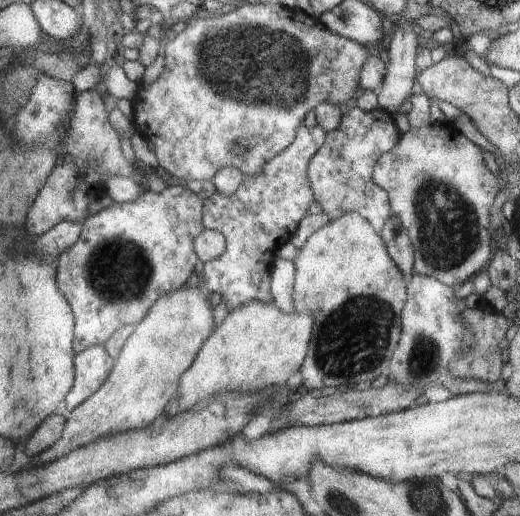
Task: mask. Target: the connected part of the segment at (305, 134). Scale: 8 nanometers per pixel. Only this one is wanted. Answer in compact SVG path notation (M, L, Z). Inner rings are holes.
M300 126L294 141L288 148L278 152L274 158L264 164L262 172L256 176L244 175L244 181L234 194L220 194L216 190L205 202L205 227L218 230L224 236L226 248L219 258L204 263L204 271L201 284L210 293L218 292L222 296L222 302L229 310L236 310L248 302L268 302L272 304L270 294L270 272L272 272L272 260L276 256L276 250L290 242L294 237L300 221L306 215L306 208L312 202L310 192L309 164L325 145L326 132L319 126Z

